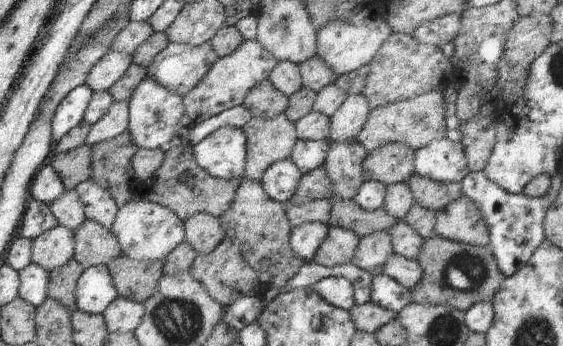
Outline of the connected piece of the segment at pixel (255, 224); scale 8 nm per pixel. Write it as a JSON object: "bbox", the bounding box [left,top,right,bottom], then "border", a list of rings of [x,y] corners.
{"bbox":[220,178,309,289],"border":[[[247,178],[240,181],[235,199],[220,217],[220,222],[225,236],[239,244],[242,255],[260,273],[259,280],[265,286],[273,285],[281,289],[293,275],[299,273],[303,265],[309,265],[309,262],[297,257],[290,246],[292,227],[283,204],[273,201],[265,193],[260,181]]]}

